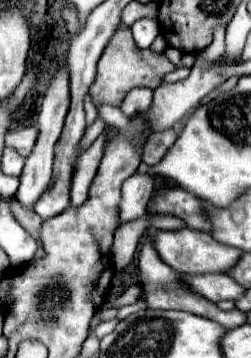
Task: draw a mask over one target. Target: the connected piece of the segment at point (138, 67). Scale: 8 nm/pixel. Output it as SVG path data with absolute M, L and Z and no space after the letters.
M121 22L115 28L111 42L105 46L105 50L99 58L97 76L89 88L89 94L95 104L105 102L105 104L119 106L131 88L137 88L137 86L157 88L161 84L161 76L171 70L175 70L175 66L171 64L171 60L163 52L153 52L151 48L139 48L131 38L131 30L127 26L123 26L123 22Z

